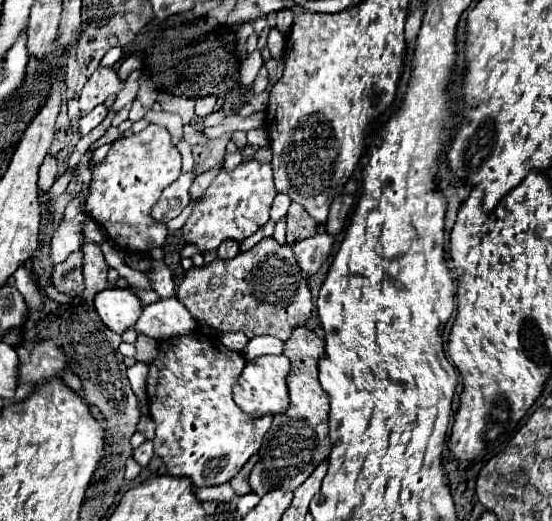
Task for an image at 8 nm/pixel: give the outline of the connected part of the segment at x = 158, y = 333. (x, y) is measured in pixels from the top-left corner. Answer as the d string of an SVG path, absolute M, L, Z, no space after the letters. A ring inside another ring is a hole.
M162 298L150 306L144 306L142 316L134 324L134 328L138 334L164 341L173 336L192 334L196 322L176 298Z

